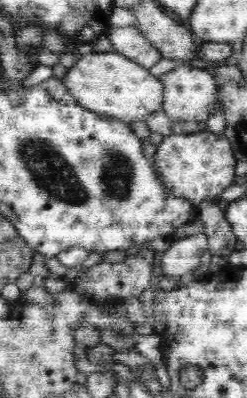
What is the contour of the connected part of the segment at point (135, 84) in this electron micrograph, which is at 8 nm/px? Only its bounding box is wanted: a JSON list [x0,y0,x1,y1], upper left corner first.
[60,51,164,123]

